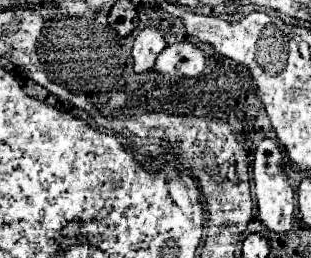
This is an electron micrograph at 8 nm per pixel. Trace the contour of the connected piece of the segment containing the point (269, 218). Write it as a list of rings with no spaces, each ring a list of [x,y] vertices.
[[[265,138],[255,152],[253,162],[253,178],[255,178],[255,196],[257,196],[257,218],[267,226],[267,230],[277,234],[287,234],[293,226],[295,218],[295,206],[293,206],[293,190],[283,174],[283,152],[275,144],[275,140]]]

